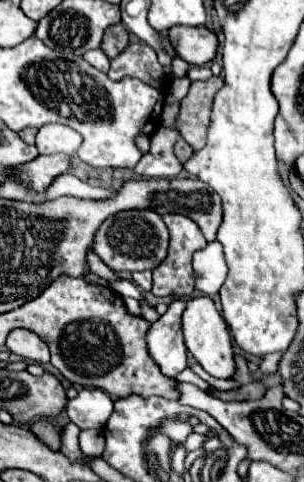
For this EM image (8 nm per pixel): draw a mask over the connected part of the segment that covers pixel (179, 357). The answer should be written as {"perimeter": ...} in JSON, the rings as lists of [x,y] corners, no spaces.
{"perimeter":[[[176,299],[168,305],[168,311],[158,317],[158,321],[150,323],[150,329],[146,331],[148,353],[170,379],[188,367],[188,349],[184,345],[180,321],[184,307],[186,303]]]}

